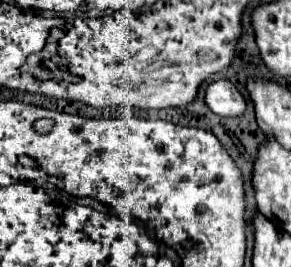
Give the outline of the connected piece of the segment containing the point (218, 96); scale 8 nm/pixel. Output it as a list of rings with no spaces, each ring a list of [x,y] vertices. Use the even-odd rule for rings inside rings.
[[[216,80],[206,88],[206,104],[214,114],[226,118],[236,118],[246,112],[244,96],[228,80]]]

